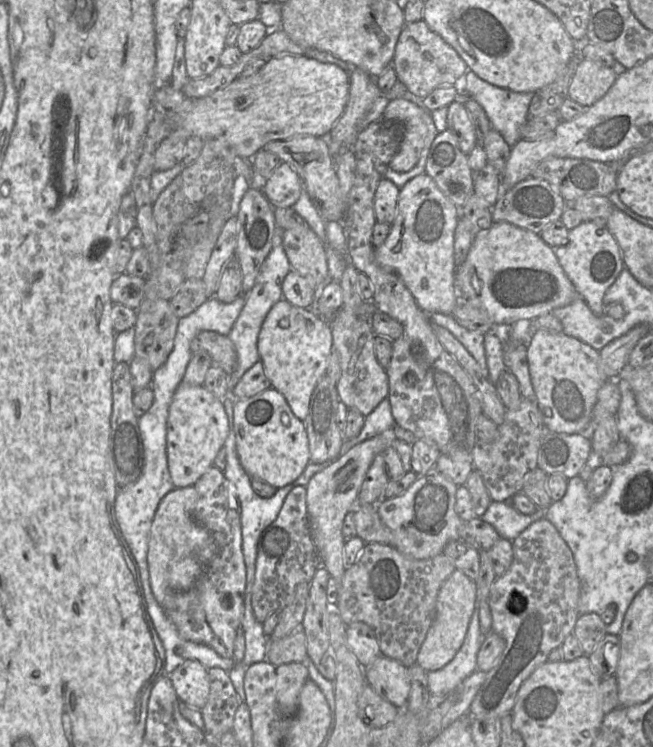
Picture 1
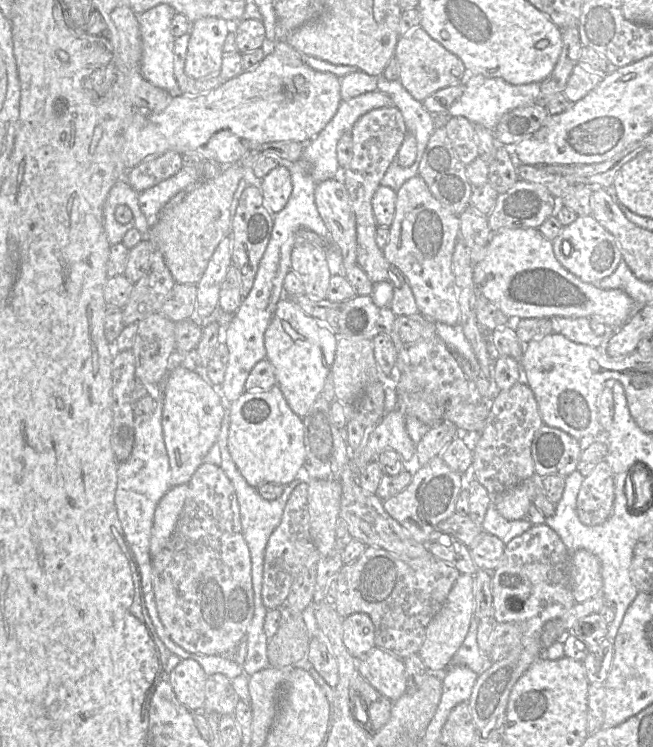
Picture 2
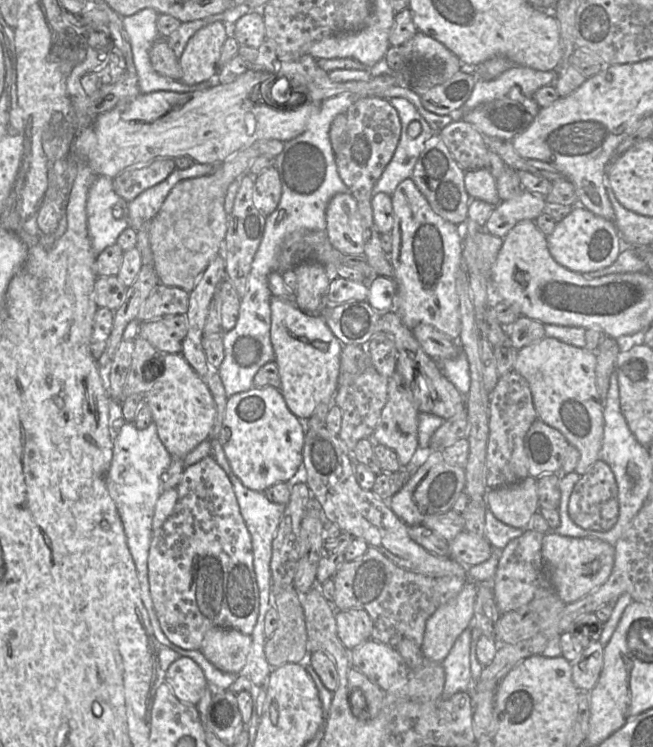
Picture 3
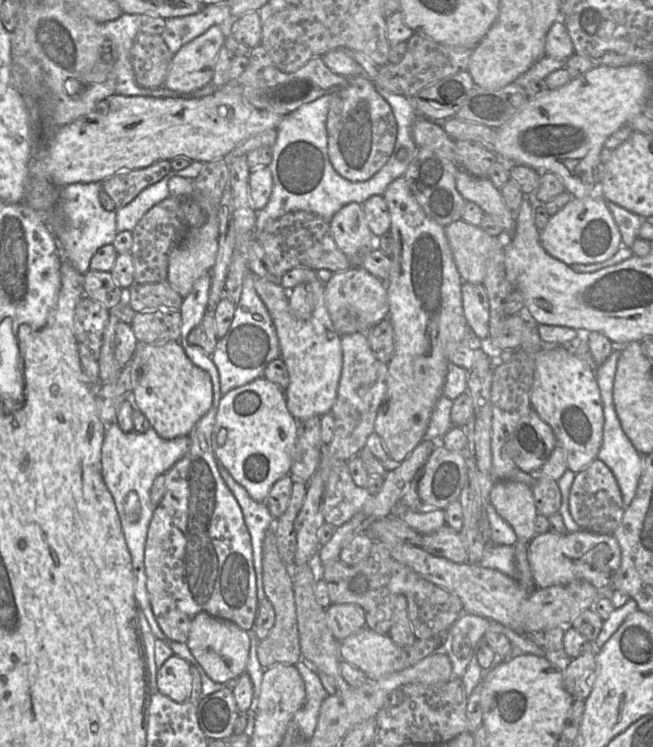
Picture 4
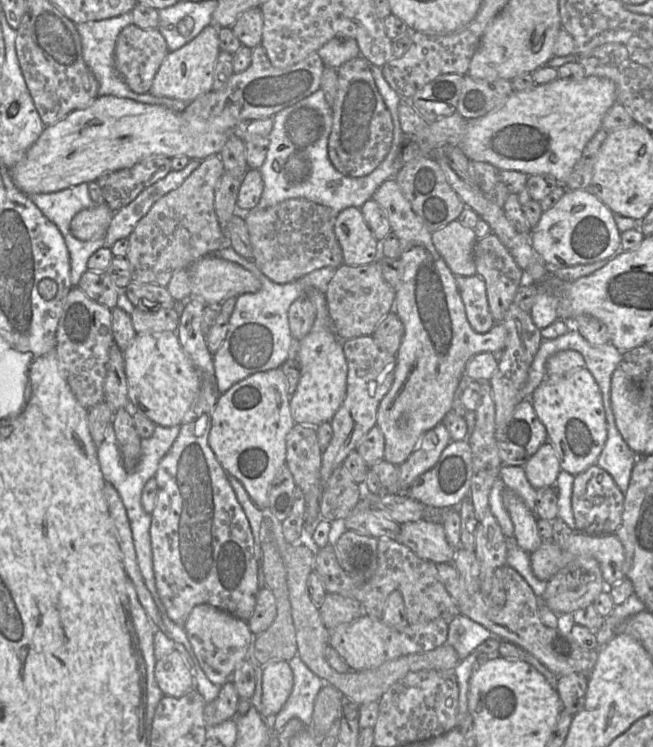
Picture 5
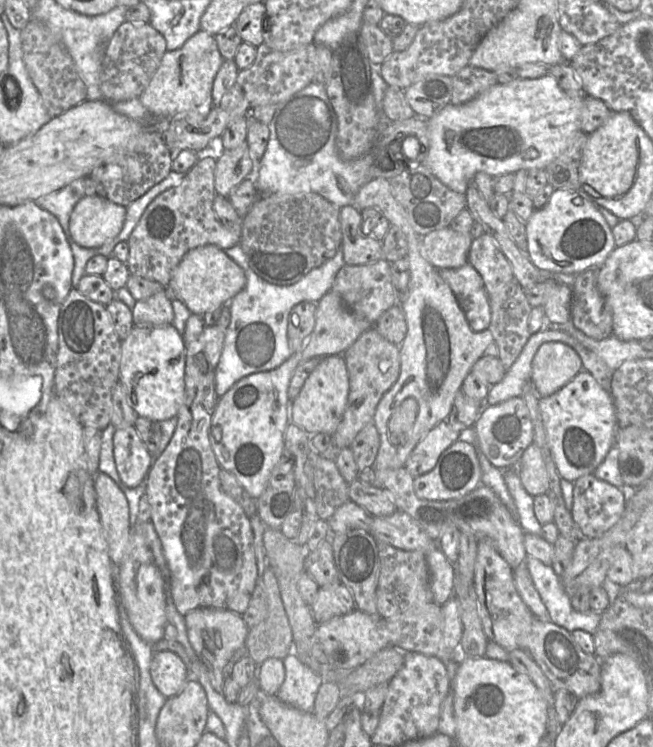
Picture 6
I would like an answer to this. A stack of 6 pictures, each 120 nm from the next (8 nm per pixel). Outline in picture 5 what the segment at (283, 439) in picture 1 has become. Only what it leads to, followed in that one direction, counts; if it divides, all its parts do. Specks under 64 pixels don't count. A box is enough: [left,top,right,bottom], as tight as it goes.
[208,367,294,509]

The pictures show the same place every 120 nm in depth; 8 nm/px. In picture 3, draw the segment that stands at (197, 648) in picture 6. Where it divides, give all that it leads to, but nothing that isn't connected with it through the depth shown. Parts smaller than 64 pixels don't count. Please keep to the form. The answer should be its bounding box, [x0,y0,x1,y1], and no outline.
[200,627,252,673]

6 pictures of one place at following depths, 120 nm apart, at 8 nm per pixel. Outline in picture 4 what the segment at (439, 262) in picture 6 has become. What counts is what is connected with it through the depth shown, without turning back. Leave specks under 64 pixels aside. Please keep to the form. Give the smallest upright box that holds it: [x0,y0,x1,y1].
[444,219,506,284]

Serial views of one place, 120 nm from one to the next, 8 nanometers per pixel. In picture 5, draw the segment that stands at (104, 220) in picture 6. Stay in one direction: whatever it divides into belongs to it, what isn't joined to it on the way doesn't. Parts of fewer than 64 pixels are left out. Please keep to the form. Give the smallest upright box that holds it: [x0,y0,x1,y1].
[70,203,114,241]

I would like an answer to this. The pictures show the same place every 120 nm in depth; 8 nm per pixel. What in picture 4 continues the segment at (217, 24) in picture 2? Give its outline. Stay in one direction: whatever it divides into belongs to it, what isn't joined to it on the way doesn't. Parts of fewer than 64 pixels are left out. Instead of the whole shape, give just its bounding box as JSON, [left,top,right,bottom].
[163,25,227,93]

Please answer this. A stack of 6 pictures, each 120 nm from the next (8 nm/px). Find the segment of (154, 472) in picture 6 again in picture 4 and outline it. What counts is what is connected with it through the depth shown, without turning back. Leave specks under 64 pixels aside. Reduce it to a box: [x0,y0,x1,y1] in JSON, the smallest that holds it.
[145,272,258,641]

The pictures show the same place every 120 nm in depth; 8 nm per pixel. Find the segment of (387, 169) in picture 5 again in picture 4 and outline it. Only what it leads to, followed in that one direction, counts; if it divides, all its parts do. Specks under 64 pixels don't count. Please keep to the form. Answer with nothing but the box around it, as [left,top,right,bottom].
[256,94,411,239]

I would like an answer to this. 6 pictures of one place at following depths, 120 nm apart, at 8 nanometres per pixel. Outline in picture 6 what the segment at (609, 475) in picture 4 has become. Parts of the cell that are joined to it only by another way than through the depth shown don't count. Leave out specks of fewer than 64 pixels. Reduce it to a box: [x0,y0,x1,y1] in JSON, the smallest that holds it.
[573,473,624,538]

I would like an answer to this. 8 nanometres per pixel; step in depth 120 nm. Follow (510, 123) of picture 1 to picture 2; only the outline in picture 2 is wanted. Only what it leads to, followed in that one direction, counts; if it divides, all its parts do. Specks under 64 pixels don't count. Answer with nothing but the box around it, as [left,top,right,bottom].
[449,74,540,131]

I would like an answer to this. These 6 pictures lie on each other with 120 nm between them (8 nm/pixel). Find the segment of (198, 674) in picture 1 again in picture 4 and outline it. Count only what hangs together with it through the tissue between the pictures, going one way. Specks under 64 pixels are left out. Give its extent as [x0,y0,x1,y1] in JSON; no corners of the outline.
[157,654,193,703]

